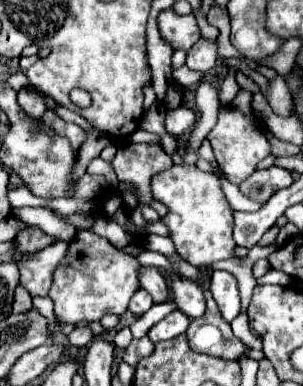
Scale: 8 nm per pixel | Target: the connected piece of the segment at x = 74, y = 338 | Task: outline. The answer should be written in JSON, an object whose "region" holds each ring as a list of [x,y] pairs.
{"region":[[[74,328],[74,330],[68,334],[68,348],[82,348],[82,346],[86,346],[92,338],[94,338],[94,334],[92,334],[90,328]]]}

